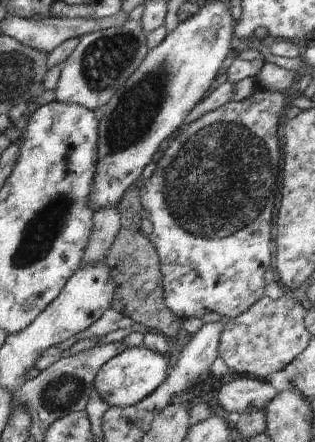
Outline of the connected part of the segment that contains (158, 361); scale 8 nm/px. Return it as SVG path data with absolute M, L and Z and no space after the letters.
M145 345L128 348L125 352L105 363L95 379L95 389L99 392L97 397L107 404L118 407L138 405L150 397L170 375L168 357L160 355Z

